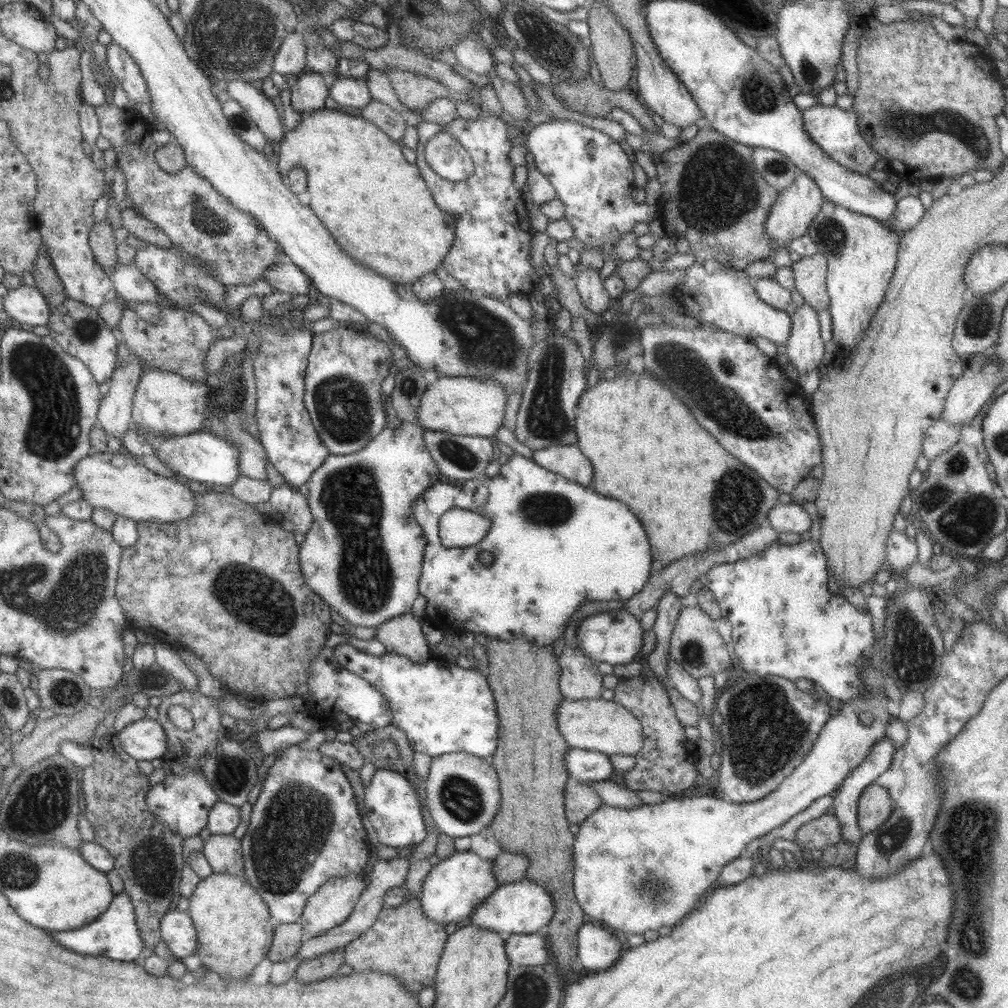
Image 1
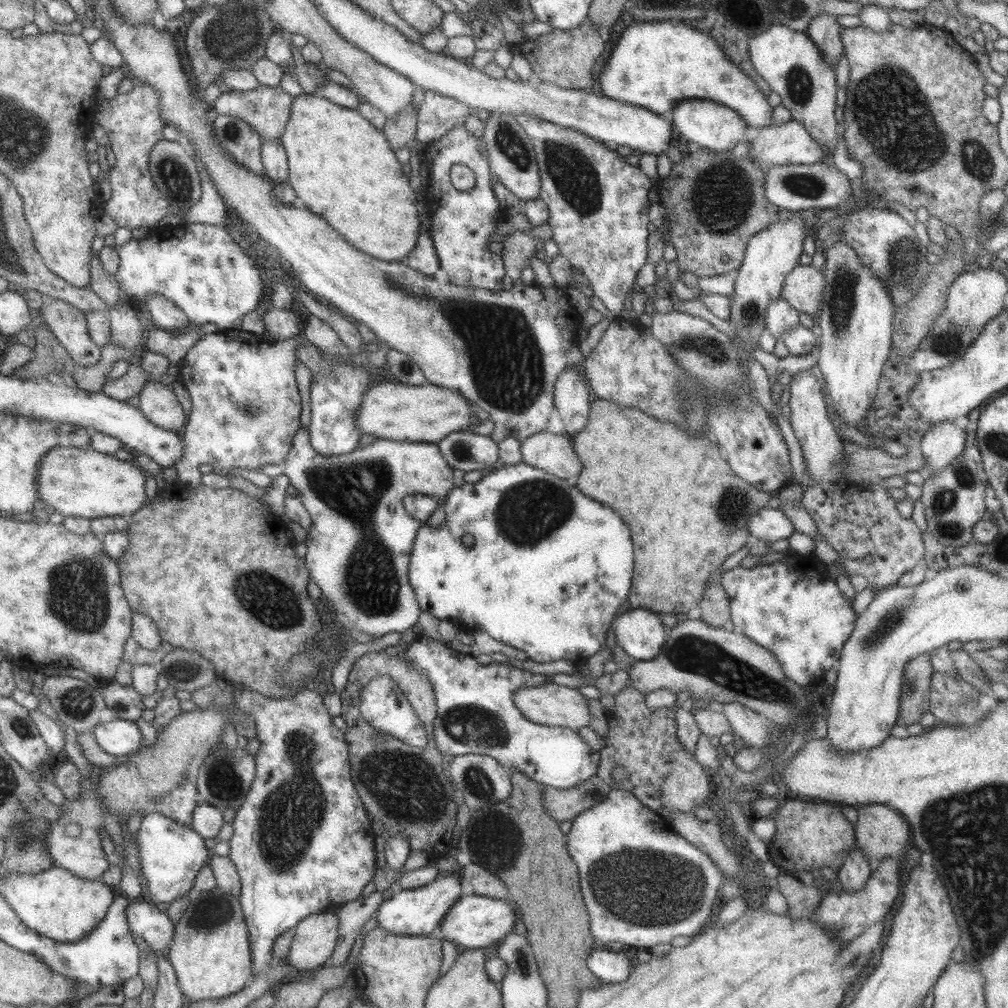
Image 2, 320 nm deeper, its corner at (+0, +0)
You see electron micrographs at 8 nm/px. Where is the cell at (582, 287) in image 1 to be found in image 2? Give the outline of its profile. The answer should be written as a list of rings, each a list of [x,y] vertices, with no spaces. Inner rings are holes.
[[[582,366],[566,368],[554,385],[553,404],[557,409],[563,435],[573,437],[589,421],[589,386],[583,376]]]

